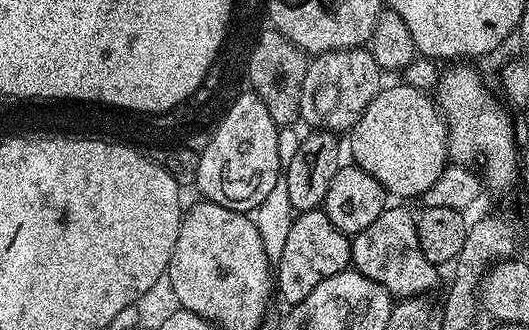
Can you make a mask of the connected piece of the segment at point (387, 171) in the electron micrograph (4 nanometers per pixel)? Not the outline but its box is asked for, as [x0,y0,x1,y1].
[346,85,450,200]

